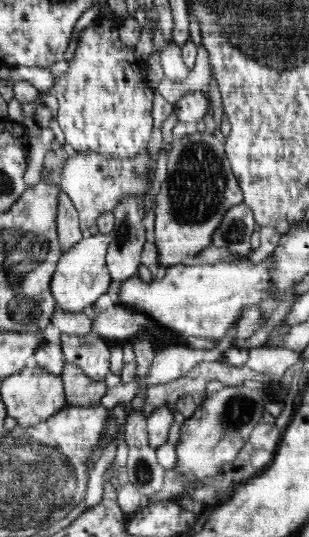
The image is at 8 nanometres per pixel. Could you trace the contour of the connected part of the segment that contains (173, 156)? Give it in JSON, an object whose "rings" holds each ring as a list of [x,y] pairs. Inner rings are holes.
{"rings":[[[197,131],[174,141],[168,154],[168,176],[155,197],[154,244],[160,270],[192,263],[211,244],[211,236],[229,208],[242,204],[243,192],[234,177],[225,143],[214,133]]]}

